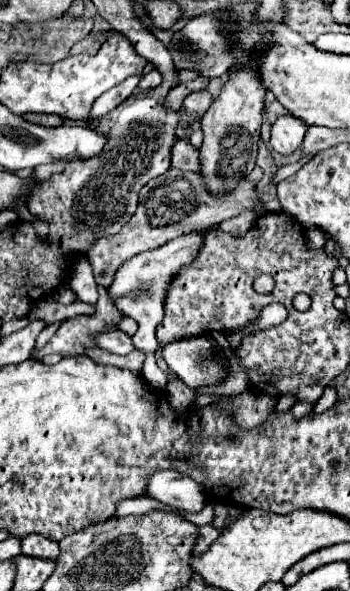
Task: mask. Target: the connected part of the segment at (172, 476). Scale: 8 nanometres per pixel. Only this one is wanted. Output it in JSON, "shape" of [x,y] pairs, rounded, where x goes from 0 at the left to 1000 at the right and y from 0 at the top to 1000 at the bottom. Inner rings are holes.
{"shape":[[[500,795],[443,802],[426,812],[426,839],[529,866],[574,866],[591,849],[586,826]]]}

